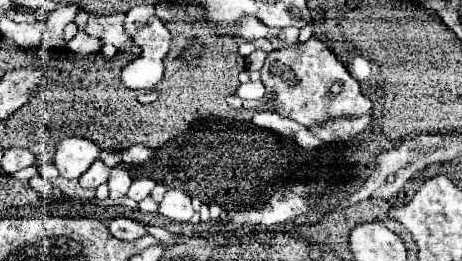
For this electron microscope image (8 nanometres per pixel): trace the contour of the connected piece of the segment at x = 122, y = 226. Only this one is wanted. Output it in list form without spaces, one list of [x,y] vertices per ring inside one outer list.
[[[114,218],[114,220],[108,220],[108,228],[120,240],[136,240],[136,238],[148,234],[144,224],[140,224],[136,220],[130,220],[130,218]]]

